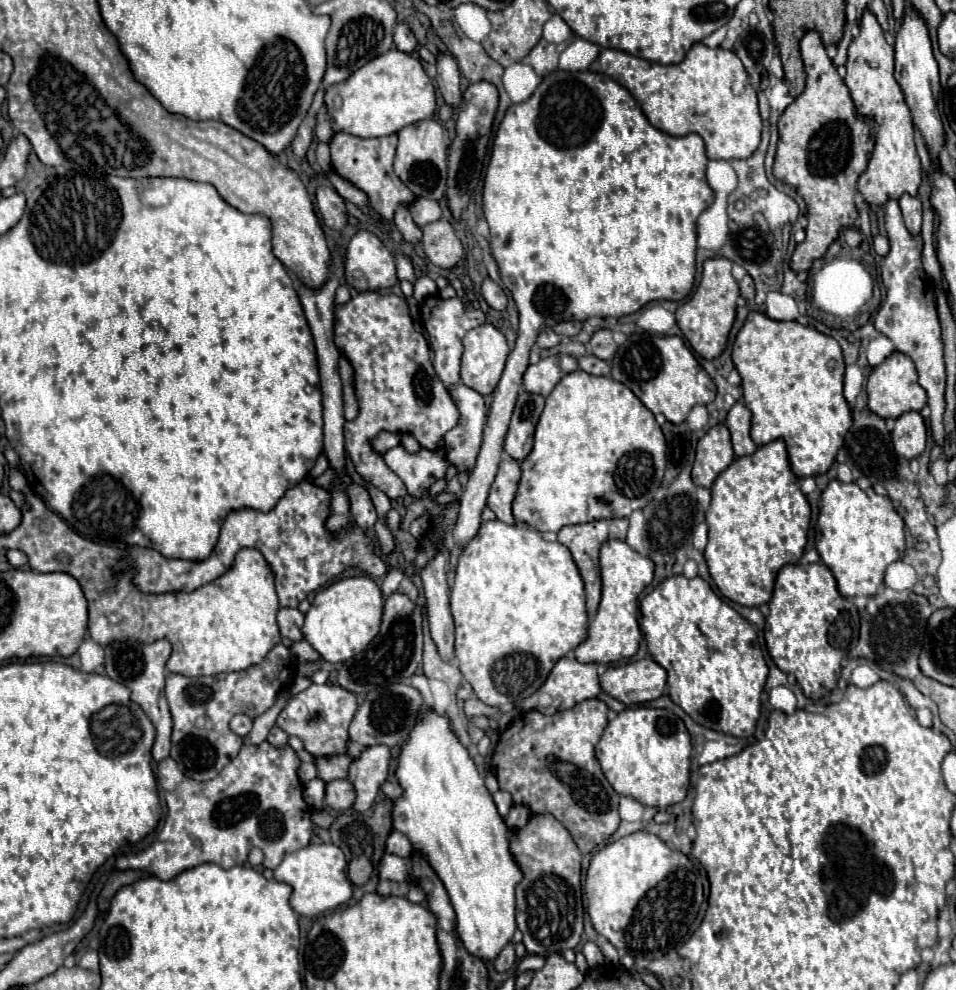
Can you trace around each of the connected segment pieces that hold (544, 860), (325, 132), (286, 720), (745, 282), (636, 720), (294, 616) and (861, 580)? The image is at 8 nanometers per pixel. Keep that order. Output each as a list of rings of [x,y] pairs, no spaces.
[[[535,814],[529,822],[509,834],[511,852],[523,870],[523,880],[517,886],[517,926],[523,932],[523,944],[529,954],[555,954],[567,948],[575,950],[583,934],[583,904],[581,904],[581,850],[569,830],[551,814]]]
[[[321,108],[319,114],[317,114],[317,128],[315,128],[315,134],[319,138],[319,142],[329,142],[331,136],[335,134],[333,126],[331,126],[331,118],[327,116],[327,110]]]
[[[311,684],[307,690],[291,696],[277,718],[277,726],[283,728],[289,736],[297,736],[303,740],[305,750],[319,756],[345,754],[345,744],[349,740],[347,728],[357,712],[357,696],[347,692],[337,684]]]
[[[749,274],[739,282],[739,290],[741,290],[741,296],[745,300],[753,300],[753,296],[755,296],[755,284],[753,284],[753,278]]]
[[[625,708],[611,720],[595,746],[597,760],[613,790],[631,796],[643,806],[667,808],[685,798],[689,786],[691,738],[681,718],[671,710],[657,708]]]
[[[279,608],[277,612],[277,624],[281,630],[281,636],[289,640],[301,640],[301,626],[303,626],[303,614],[297,608]]]
[[[831,480],[827,488],[821,494],[821,510],[817,520],[819,538],[815,542],[815,548],[823,560],[823,564],[833,572],[837,580],[837,588],[843,596],[871,596],[877,592],[877,586],[883,582],[885,568],[899,560],[905,552],[905,524],[899,512],[893,508],[893,502],[887,496],[879,496],[873,492],[873,488],[861,490],[855,482],[839,482]]]

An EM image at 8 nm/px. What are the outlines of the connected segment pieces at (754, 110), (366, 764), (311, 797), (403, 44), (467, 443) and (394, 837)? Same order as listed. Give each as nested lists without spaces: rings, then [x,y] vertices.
[[[699,42],[687,52],[683,62],[663,66],[623,50],[605,48],[595,60],[593,70],[623,84],[655,128],[671,136],[685,136],[689,132],[699,134],[705,140],[707,156],[711,160],[747,158],[759,146],[761,116],[757,94],[745,66],[731,50],[711,50]]]
[[[365,746],[359,758],[355,758],[349,766],[347,780],[355,786],[355,802],[353,808],[357,812],[365,812],[375,802],[379,786],[385,782],[389,772],[391,752],[387,746]]]
[[[315,778],[305,784],[303,798],[311,808],[323,808],[323,796],[325,796],[325,782],[321,778]]]
[[[397,24],[395,26],[395,34],[393,34],[393,42],[395,42],[395,48],[401,50],[401,52],[413,52],[417,40],[411,32],[411,28],[407,24]]]
[[[463,382],[449,386],[449,394],[461,412],[461,420],[451,432],[447,432],[445,450],[449,464],[453,464],[459,474],[465,474],[475,466],[487,412],[483,396],[467,388]]]
[[[391,832],[387,838],[387,852],[397,856],[411,856],[411,842],[401,832]]]

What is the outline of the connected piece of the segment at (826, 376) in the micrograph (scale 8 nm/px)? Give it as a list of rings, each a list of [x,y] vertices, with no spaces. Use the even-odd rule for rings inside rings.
[[[749,312],[733,342],[733,364],[741,374],[743,402],[751,410],[751,438],[757,446],[771,440],[785,440],[795,476],[819,476],[829,470],[837,450],[851,426],[851,410],[843,398],[845,362],[835,338],[801,326],[799,322],[777,322],[761,312]]]

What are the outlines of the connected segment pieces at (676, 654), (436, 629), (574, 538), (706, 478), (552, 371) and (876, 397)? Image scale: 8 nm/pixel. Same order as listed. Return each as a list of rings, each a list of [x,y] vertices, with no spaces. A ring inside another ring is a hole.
[[[671,576],[667,578],[663,584],[659,584],[651,594],[647,594],[643,600],[641,600],[641,630],[643,630],[643,636],[647,640],[647,648],[649,648],[649,654],[653,656],[653,660],[657,664],[661,664],[669,678],[667,678],[667,690],[669,698],[681,706],[697,724],[705,726],[705,728],[711,728],[711,730],[717,730],[717,732],[723,732],[723,734],[731,734],[735,738],[747,738],[755,732],[755,724],[757,724],[757,718],[759,718],[759,710],[761,710],[761,692],[763,692],[763,686],[765,686],[765,680],[767,680],[767,664],[765,664],[765,658],[763,658],[763,652],[759,648],[759,642],[757,642],[757,634],[753,630],[753,626],[741,616],[737,614],[729,604],[725,604],[713,590],[711,586],[703,580],[703,578],[691,578],[687,580],[685,576]]]
[[[437,552],[435,560],[421,572],[423,590],[427,598],[427,618],[431,638],[443,662],[453,660],[453,616],[449,610],[449,584],[443,574],[445,556]]]
[[[621,518],[621,520],[597,520],[597,522],[589,522],[589,524],[575,524],[575,526],[565,526],[557,532],[557,542],[561,542],[563,546],[569,548],[579,572],[581,572],[581,578],[585,582],[585,592],[587,592],[587,614],[589,614],[589,620],[595,618],[597,614],[597,606],[599,606],[599,600],[601,600],[601,574],[599,574],[599,548],[605,540],[609,538],[619,538],[619,540],[625,540],[625,534],[627,534],[627,528],[629,528],[629,522],[627,518]]]
[[[725,424],[713,426],[697,444],[691,478],[697,486],[711,488],[715,478],[733,462],[733,448]]]
[[[555,354],[549,358],[541,358],[537,364],[529,364],[523,374],[523,390],[531,394],[549,396],[555,384],[577,370],[577,360],[573,356]]]
[[[893,352],[883,364],[875,366],[869,380],[867,380],[867,394],[869,394],[869,408],[881,418],[897,420],[905,412],[919,412],[927,404],[927,392],[917,382],[917,370],[909,356],[901,352]]]

